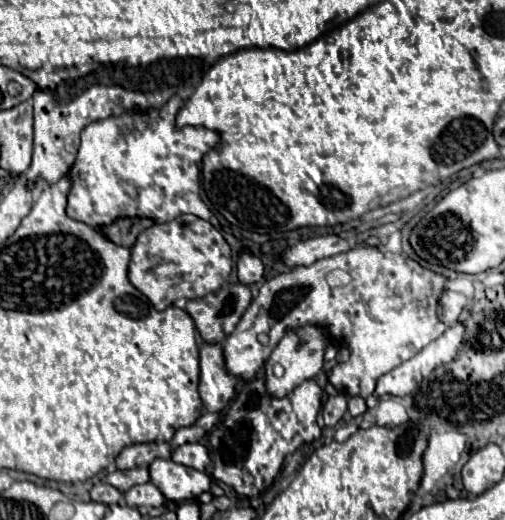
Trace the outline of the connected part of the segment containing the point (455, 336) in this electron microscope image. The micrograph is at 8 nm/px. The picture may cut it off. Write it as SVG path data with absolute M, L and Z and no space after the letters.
M463 322L453 324L451 328L447 328L443 332L441 338L431 342L417 356L403 362L389 374L381 376L377 380L375 394L377 396L385 396L385 394L407 396L407 394L411 394L421 384L421 378L429 376L435 368L457 360L459 350L463 346L463 336L465 336L465 324Z

